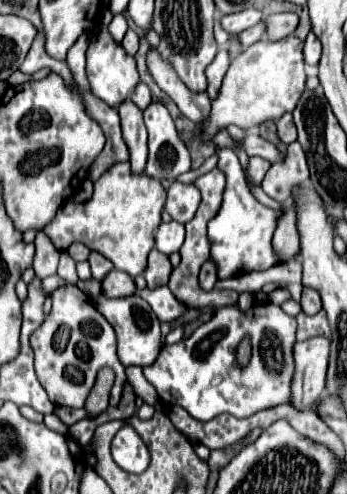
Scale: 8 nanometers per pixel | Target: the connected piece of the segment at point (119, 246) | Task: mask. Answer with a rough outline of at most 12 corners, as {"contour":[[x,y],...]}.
{"contour":[[111,166],[87,202],[43,228],[57,250],[81,242],[139,276],[167,192]]}

